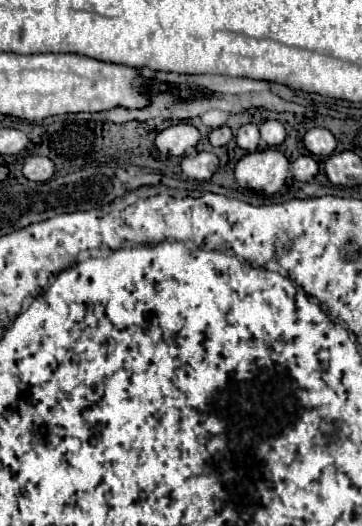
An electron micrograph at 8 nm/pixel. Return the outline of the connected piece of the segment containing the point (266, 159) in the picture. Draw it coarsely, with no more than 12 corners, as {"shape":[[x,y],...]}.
{"shape":[[277,149],[247,153],[235,165],[243,189],[277,193],[289,161]]}

